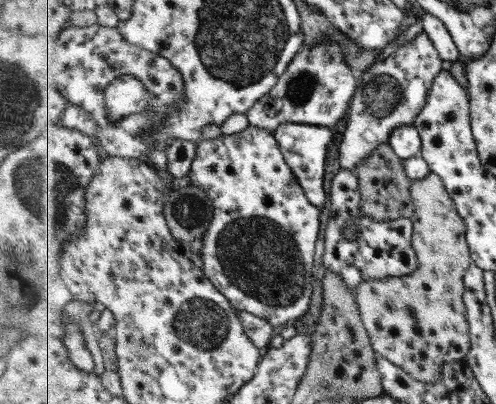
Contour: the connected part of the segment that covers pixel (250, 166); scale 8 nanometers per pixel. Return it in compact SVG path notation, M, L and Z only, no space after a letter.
M249 125L243 132L228 135L223 133L213 140L203 139L198 143L197 156L190 170L190 180L199 188L202 188L213 201L214 217L211 226L202 238L201 255L204 262L205 276L228 297L232 306L239 311L247 311L251 314L265 318L276 328L299 321L301 316L307 314L311 308L311 296L313 296L313 270L315 270L315 244L321 234L321 212L319 207L312 203L305 194L304 188L299 184L293 169L288 165L280 148L280 143L273 132Z

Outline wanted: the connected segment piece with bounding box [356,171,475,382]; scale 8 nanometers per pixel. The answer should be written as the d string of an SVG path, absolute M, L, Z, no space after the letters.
M431 171L423 180L413 181L411 191L416 206L416 214L411 218L414 222L412 245L417 253L418 267L408 275L362 282L358 286L356 300L378 355L403 368L417 380L437 382L442 378L445 365L455 361L466 362L472 351L469 317L464 303L464 276L475 261L466 239L466 222L448 193L444 180Z

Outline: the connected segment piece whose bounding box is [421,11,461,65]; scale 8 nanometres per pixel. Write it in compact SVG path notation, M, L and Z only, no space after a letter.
M425 11L421 22L423 30L430 36L436 49L440 52L440 57L446 60L448 65L461 59L460 50L457 48L452 34L440 18Z

